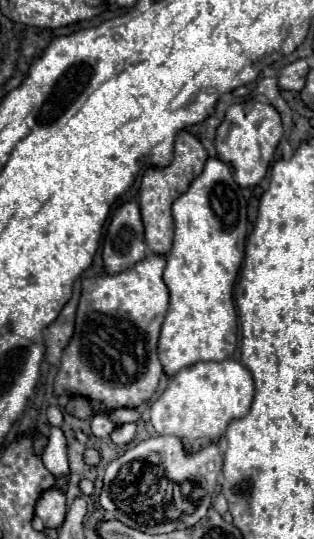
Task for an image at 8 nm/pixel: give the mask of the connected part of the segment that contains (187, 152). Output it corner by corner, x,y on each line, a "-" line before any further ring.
180,131
176,137
176,149
174,149
172,163
166,167
148,167
144,171
142,181
140,181
140,213
142,213
144,231
146,231
144,239
146,239
146,245
152,249
152,253
166,255
170,251
172,239
174,239
174,221
172,221
170,207
174,199
180,197
188,189
188,183
196,175
200,175
206,159
208,159
208,153
202,147
202,143
192,133

